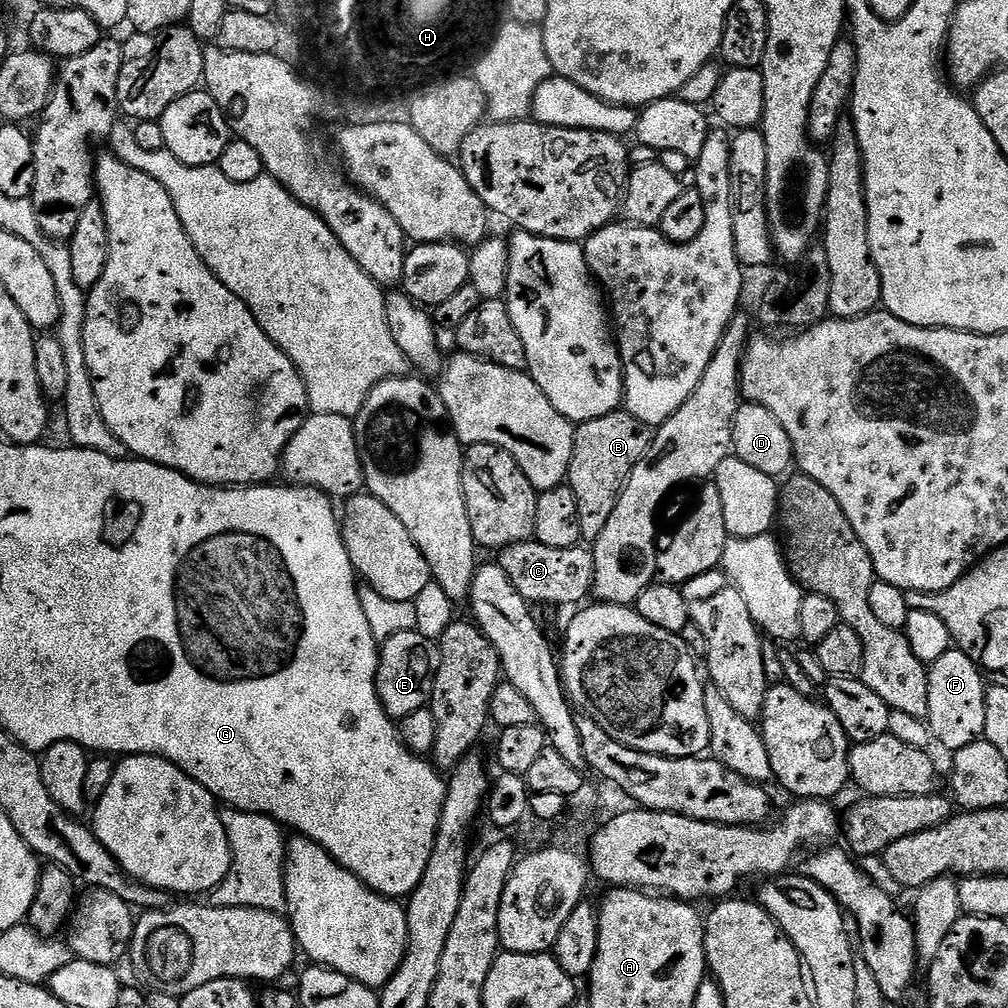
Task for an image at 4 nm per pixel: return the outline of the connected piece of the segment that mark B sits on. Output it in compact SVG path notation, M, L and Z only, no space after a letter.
M617 410L602 418L594 418L576 428L574 454L570 458L566 484L574 490L574 498L578 501L581 541L594 542L602 530L606 530L606 522L610 522L610 514L614 514L614 506L618 506L618 498L634 466L642 462L646 450L651 446L653 435L649 425L634 418L627 410Z

